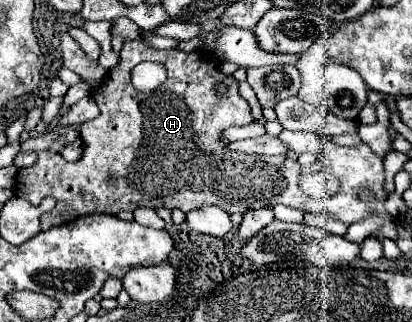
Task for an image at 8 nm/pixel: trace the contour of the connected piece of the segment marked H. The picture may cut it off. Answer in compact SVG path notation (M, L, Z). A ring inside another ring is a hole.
M138 37L138 39L134 39L134 41L124 41L124 47L122 47L122 53L120 53L120 63L118 63L118 67L116 67L114 71L110 71L110 73L106 75L106 79L96 87L92 99L96 101L96 105L98 105L98 109L100 109L100 115L98 115L96 119L92 119L92 121L82 123L82 137L84 137L84 155L82 155L82 159L78 159L76 163L68 163L68 161L64 161L64 159L62 159L60 155L56 155L56 153L42 151L42 153L38 153L38 161L36 161L32 167L18 169L18 177L16 177L16 195L18 195L18 197L30 201L32 205L40 205L40 201L42 201L44 197L54 197L54 199L56 199L54 209L48 211L48 213L42 213L42 217L40 217L40 223L42 223L42 229L44 229L44 231L48 231L48 229L52 229L52 227L58 227L58 225L64 225L64 223L68 223L68 221L74 221L76 217L88 215L88 213L108 213L108 215L116 215L118 211L124 211L124 209L126 209L126 211L134 211L136 207L140 207L140 203L142 203L142 207L150 207L150 209L156 209L156 207L164 205L166 209L180 209L180 211L184 211L184 213L188 213L188 211L192 211L192 209L198 209L198 207L202 207L202 205L218 205L218 207L222 207L222 209L228 211L228 213L244 213L244 211L248 211L248 209L260 209L260 207L268 207L268 209L270 209L270 207L274 207L276 203L282 203L282 205L288 205L288 207L296 207L296 209L300 209L300 211L304 211L304 213L330 211L330 213L334 213L338 219L342 219L346 225L352 225L354 221L366 219L366 217L370 215L370 209L378 209L378 211L382 211L382 215L384 215L386 219L384 219L382 231L380 231L376 237L378 237L378 239L382 239L382 237L396 239L396 221L394 221L394 219L388 219L390 215L388 215L386 209L384 209L384 201L386 201L386 193L384 193L384 163L382 163L384 159L378 157L378 155L374 155L372 149L370 149L366 143L360 143L358 147L340 147L340 145L328 141L326 147L324 147L324 153L318 155L318 159L314 161L314 167L308 167L308 169L314 169L314 171L330 171L332 175L336 175L336 177L340 179L340 191L338 191L334 197L330 197L330 199L312 199L310 195L306 195L306 193L298 187L298 177L300 177L300 173L302 173L298 161L290 161L290 159L284 157L284 155L278 155L278 157L262 157L262 155L252 155L252 153L236 153L236 151L228 149L226 145L220 145L220 141L222 141L222 131L224 131L224 129L228 129L228 127L232 127L232 125L246 125L246 123L252 121L252 115L250 115L250 105L248 105L248 101L242 99L242 95L238 93L238 81L236 81L234 77L226 77L226 75L220 71L220 61L218 61L214 55L210 55L208 51L204 51L204 49L186 53L186 51L178 51L178 49L154 49L154 47L150 47L142 37ZM142 61L156 61L156 63L164 65L166 71L168 71L168 79L166 79L156 91L140 93L140 91L136 91L136 87L132 85L130 73L132 73L132 69L134 69L138 63L142 63ZM218 83L226 83L226 93L224 93L224 95L220 95L220 93L216 91L216 85L218 85ZM354 187L360 187L360 191L362 191L362 189L374 191L374 201L378 201L378 203L364 203L364 201L360 201L360 199L354 195Z

